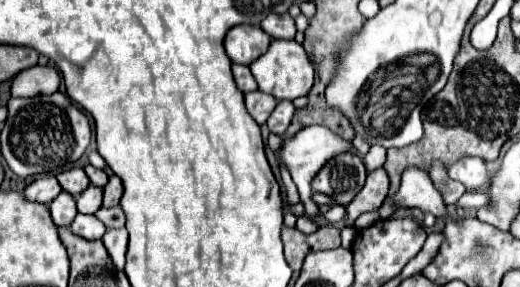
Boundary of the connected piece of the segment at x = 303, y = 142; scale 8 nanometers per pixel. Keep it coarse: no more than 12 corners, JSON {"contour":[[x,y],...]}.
{"contour":[[318,124],[284,140],[280,160],[298,186],[305,215],[340,222],[346,208],[320,214],[310,182],[334,156],[358,154],[350,140]]}

